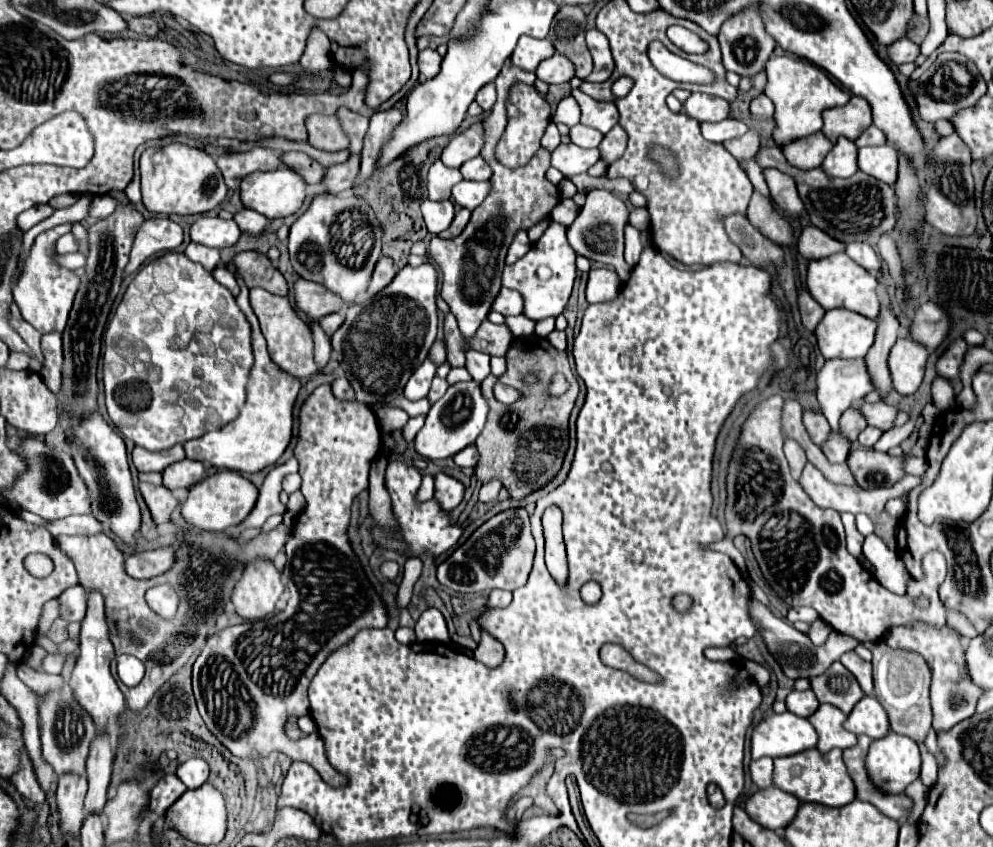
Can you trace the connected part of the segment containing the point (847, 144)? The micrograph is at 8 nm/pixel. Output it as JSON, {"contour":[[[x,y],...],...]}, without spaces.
{"contour":[[[841,136],[831,152],[825,156],[821,168],[833,178],[849,178],[857,172],[857,146],[853,140]]]}

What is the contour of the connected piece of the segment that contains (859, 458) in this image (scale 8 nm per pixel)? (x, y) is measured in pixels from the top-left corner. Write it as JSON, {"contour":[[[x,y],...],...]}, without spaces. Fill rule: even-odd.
{"contour":[[[857,448],[849,454],[847,464],[855,472],[857,484],[861,488],[879,488],[893,486],[899,482],[905,472],[905,462],[917,456],[917,452],[909,452],[903,456],[891,456],[887,452],[877,452],[873,448]]]}

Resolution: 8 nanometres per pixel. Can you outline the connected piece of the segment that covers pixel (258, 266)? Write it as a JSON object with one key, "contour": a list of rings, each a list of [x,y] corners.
{"contour":[[[249,250],[237,254],[233,262],[249,288],[259,286],[279,296],[285,296],[289,292],[289,284],[285,276],[271,264],[271,260],[265,254]]]}

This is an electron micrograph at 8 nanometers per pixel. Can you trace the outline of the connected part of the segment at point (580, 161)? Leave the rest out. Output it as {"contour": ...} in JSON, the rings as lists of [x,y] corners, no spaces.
{"contour":[[[559,144],[553,154],[551,154],[551,166],[555,166],[563,176],[575,176],[587,172],[597,160],[599,160],[599,150],[591,148],[579,148],[575,144]]]}

